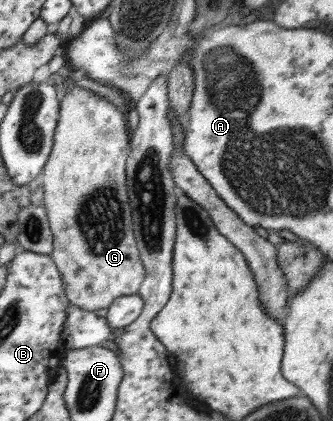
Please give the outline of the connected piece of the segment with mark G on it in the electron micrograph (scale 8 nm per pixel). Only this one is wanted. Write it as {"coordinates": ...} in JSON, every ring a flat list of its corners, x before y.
{"coordinates":[[65,83,68,86,68,91,65,92,65,96,61,101,61,114,58,121,57,131,55,134,55,141,53,144,53,151,51,152,48,164,42,175,42,188,45,191,45,208,48,210,48,216,50,218,51,230,54,236,54,250,51,252,51,256,56,262,57,267,61,271,61,276,65,280,66,292,68,292,69,300,73,306,80,308,84,311,97,312,98,310,108,308,112,304,120,299,122,296,131,296,138,294,142,283,145,282,146,265,144,265,144,259,141,257,140,247,136,242,136,234,134,234,135,223,133,219,133,208,130,198,128,198,129,188,126,186,126,160,129,160,130,152,130,134,128,134,128,122,126,122,126,116,118,110,116,104,112,104,108,98,102,98,86,88,80,86,74,86,70,83]]}

